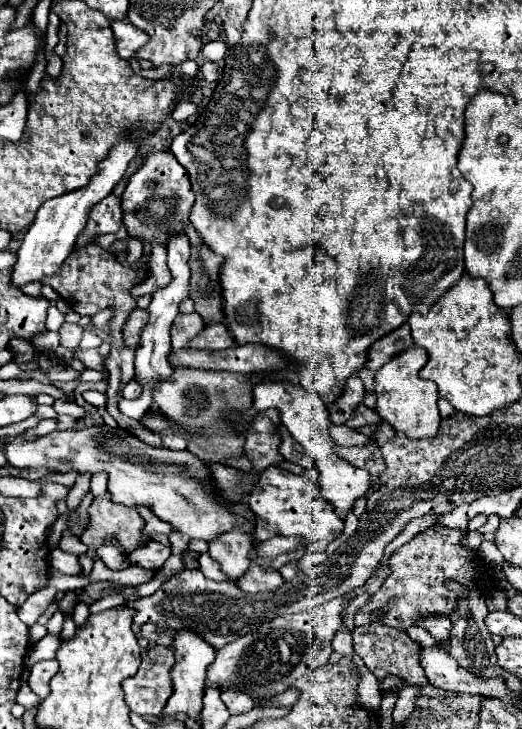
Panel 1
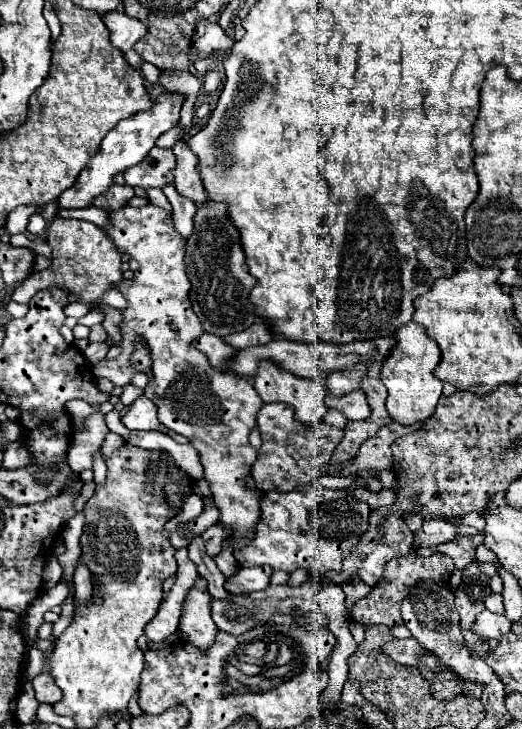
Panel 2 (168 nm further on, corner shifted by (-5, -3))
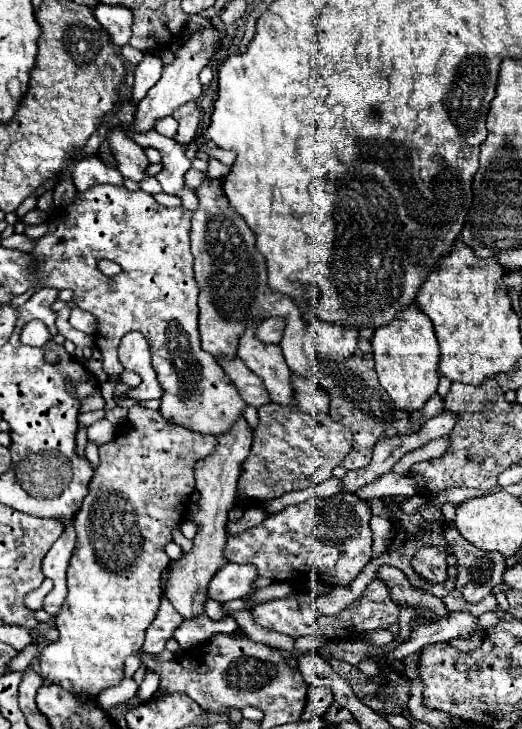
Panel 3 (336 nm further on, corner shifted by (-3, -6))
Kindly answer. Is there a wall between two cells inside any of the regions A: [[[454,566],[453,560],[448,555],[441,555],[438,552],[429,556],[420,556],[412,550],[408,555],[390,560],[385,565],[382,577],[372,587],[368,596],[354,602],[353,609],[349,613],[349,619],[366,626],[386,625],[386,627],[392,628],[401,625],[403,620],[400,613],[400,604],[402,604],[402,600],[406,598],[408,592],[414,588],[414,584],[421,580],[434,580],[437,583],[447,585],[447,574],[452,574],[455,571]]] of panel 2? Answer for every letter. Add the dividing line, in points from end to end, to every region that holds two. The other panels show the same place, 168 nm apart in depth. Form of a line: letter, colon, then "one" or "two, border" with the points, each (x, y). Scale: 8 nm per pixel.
A: one

